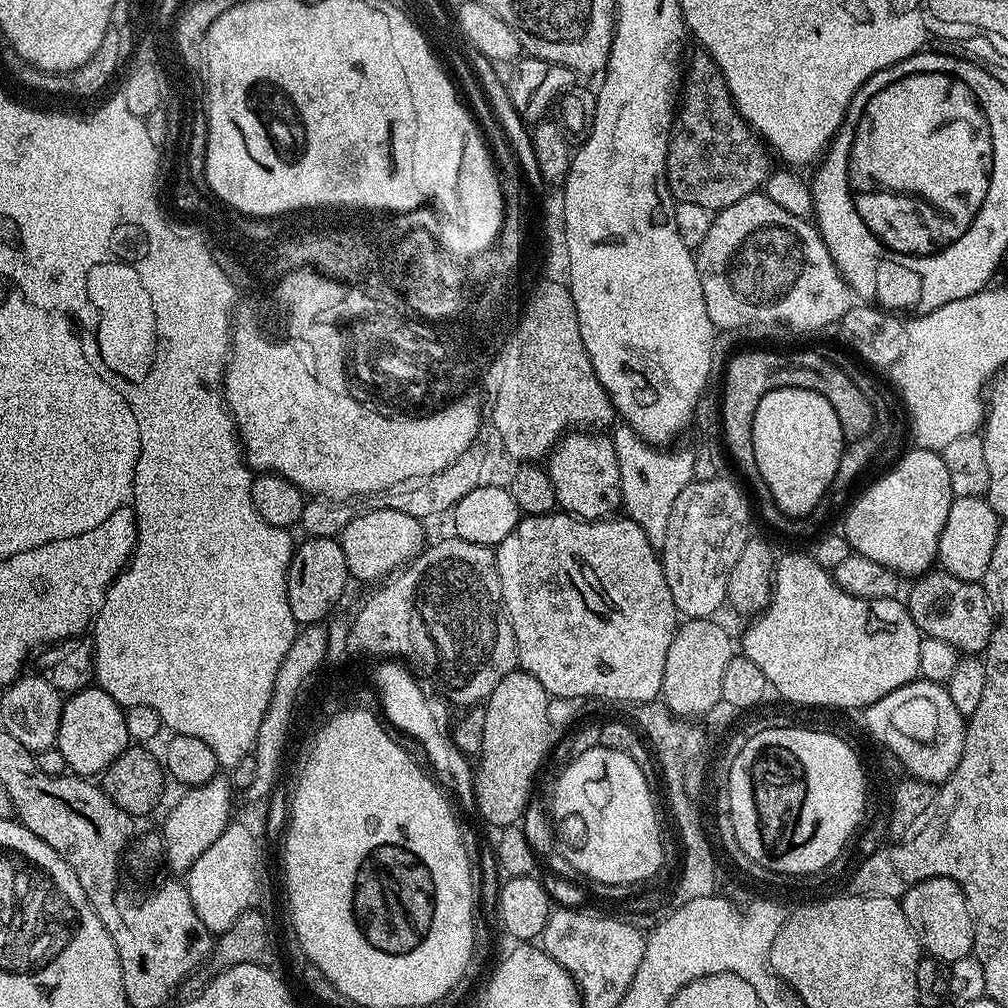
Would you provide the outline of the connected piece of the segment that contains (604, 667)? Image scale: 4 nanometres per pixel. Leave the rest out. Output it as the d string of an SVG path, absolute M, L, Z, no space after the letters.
M563 510L547 512L541 516L524 516L514 526L514 530L510 530L510 534L506 534L506 538L495 545L498 582L502 582L502 598L514 630L516 659L523 671L542 682L549 697L561 696L567 700L579 701L580 696L597 696L600 700L617 700L622 706L629 706L655 701L661 695L666 654L670 651L670 642L678 627L678 611L671 598L661 557L650 538L642 534L642 526L627 518L616 519L579 520L577 516L570 516Z

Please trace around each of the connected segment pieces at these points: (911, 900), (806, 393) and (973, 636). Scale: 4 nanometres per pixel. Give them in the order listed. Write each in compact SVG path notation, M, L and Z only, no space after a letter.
M950 878L923 880L906 890L900 905L906 914L906 922L910 922L910 930L914 930L916 941L927 955L945 962L964 960L967 956L969 959L973 955L972 912L958 882Z
M770 390L770 394L766 394L762 402L758 402L758 410L754 410L754 462L758 466L760 480L769 487L777 507L788 517L807 516L818 506L820 500L829 495L833 487L832 479L845 449L846 437L834 406L830 406L830 402L814 390Z
M929 570L924 575L915 577L911 584L912 589L908 592L906 607L910 618L914 618L924 636L942 638L942 642L950 642L962 654L980 654L987 649L994 627L994 613L988 604L983 583L966 582L943 570Z

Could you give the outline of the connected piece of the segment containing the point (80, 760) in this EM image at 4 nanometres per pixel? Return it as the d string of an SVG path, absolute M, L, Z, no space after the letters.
M89 686L80 692L71 693L64 700L62 718L58 726L56 748L66 758L69 769L81 778L99 777L130 747L126 730L125 709L121 708L106 690Z

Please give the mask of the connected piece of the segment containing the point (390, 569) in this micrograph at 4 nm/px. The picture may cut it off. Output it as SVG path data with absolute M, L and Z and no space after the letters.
M376 508L361 516L353 515L348 525L340 531L338 539L342 554L346 554L348 574L353 581L383 581L415 560L426 547L423 526L400 508Z

